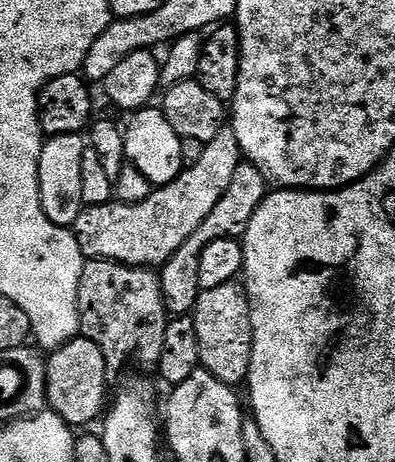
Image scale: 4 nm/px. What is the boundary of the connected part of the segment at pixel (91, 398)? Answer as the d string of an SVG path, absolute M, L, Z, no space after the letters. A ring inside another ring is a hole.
M84 337L70 339L48 356L46 362L46 393L54 413L74 429L85 427L102 418L107 407L105 390L109 387L111 368L99 345Z

